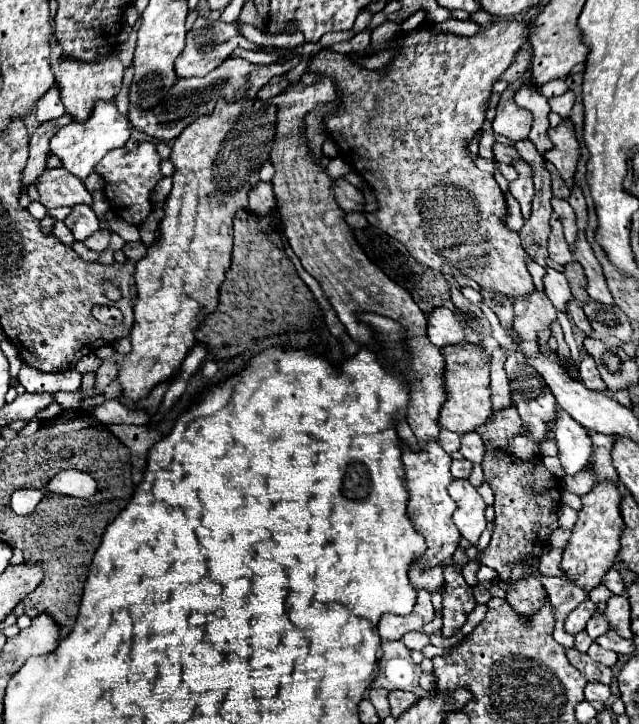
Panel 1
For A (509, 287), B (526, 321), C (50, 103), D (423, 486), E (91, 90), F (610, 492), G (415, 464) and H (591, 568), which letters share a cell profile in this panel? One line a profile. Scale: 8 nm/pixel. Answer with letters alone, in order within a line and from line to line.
A
B
C
D G
E
F H

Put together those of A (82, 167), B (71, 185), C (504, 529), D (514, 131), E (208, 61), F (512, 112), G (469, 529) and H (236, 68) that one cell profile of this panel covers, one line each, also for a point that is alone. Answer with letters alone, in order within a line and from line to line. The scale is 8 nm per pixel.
A
B
C
D F
E
G
H

